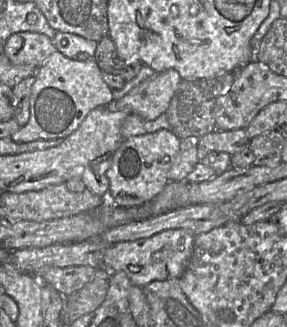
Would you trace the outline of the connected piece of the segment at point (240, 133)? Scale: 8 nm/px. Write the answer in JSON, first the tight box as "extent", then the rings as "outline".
{"extent":[196,129,250,161],"outline":[[[245,129],[214,130],[196,140],[197,158],[201,161],[212,151],[221,151],[231,156],[250,143]]]}

